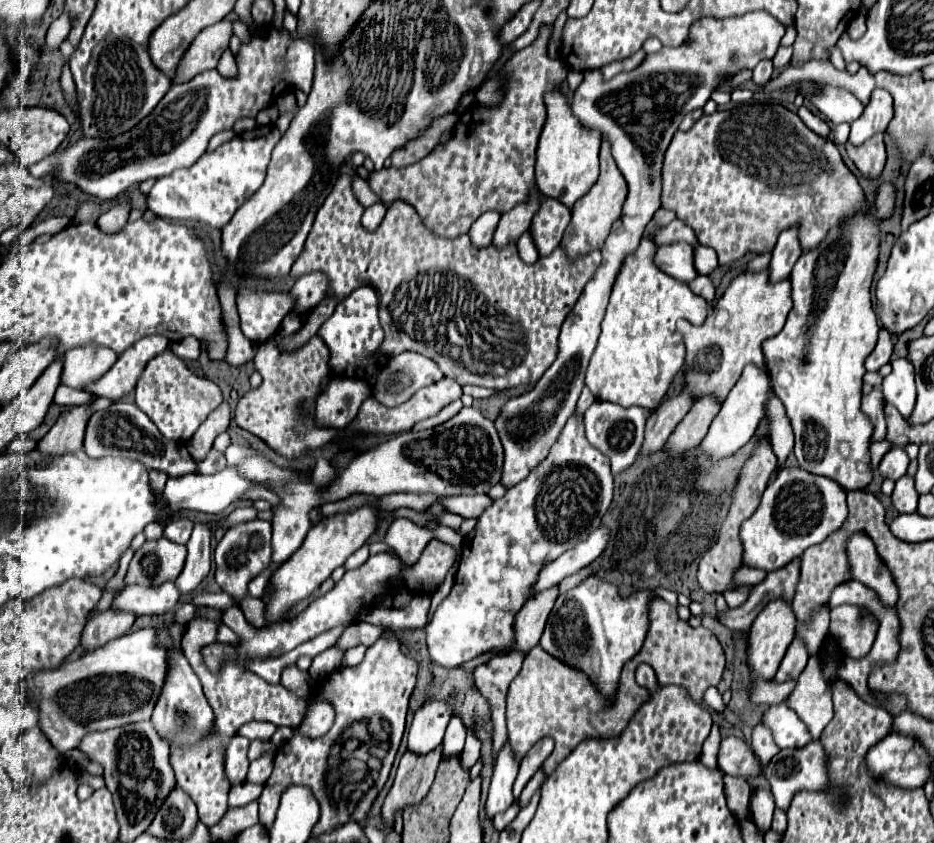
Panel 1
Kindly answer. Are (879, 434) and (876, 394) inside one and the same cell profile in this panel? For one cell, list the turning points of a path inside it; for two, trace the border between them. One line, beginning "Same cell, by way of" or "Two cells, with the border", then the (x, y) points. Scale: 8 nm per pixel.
Same cell, by way of (880, 414)

